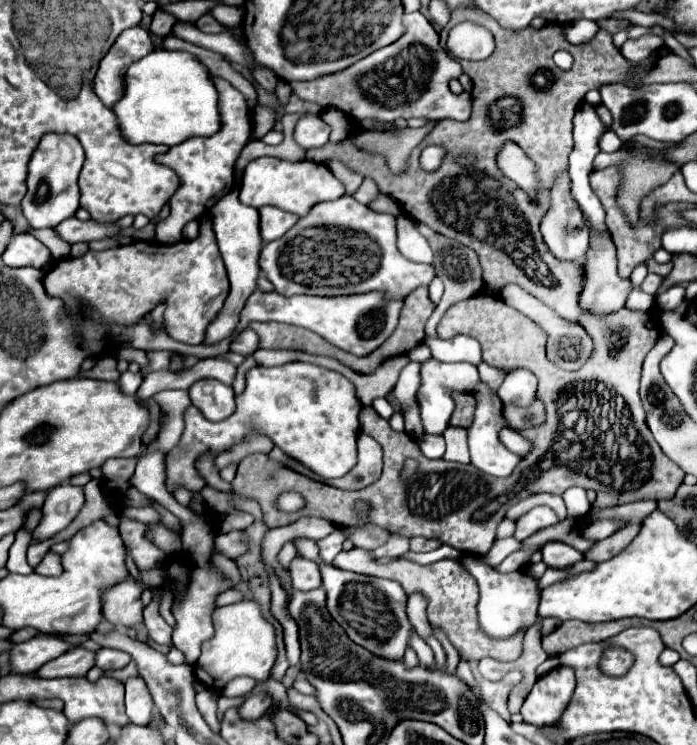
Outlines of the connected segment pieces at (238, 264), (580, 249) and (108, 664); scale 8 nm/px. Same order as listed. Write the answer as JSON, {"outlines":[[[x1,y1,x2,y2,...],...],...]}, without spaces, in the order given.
{"outlines":[[[237,190,223,196,211,210,213,214,213,232,227,268,227,276,231,282,229,298,225,300,223,310,219,312,217,320,207,328,205,344,213,344,223,336,229,336,235,330,235,324,239,322,239,312,245,306,247,298,257,290,257,278,259,278,259,254,263,250,263,238,259,232,259,212,251,206,245,206,239,202]],[[567,172,559,176,557,184,551,190,551,210,541,222,541,232,543,232,545,244,551,248,551,252,559,260,583,260,589,244,589,232,587,232,587,226,583,224,583,214,571,196,571,180]],[[101,648,97,652,97,662,95,666,101,668,103,672,107,670,119,670,119,668,125,668,127,664,131,662,131,656,123,650,115,650,115,648]]]}

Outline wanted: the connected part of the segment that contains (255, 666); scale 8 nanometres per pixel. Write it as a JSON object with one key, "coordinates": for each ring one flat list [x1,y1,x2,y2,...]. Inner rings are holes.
{"coordinates":[[255,600,237,602,231,606,221,606,215,610,215,636,201,646,201,658,195,664,195,678,205,684,205,688,223,690,229,680,237,676,249,676,257,682,265,682,271,674,271,668,277,658,277,644,275,644,275,626,263,618,261,608]]}

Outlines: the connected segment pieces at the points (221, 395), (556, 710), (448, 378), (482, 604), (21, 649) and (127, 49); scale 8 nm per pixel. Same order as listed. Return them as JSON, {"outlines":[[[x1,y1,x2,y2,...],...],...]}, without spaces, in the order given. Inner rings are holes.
{"outlines":[[[205,378,197,380,189,388,193,406,197,406,207,420,217,422,223,418,229,418,235,412,235,394,231,386,225,386,219,380]],[[559,666,547,676,539,678,529,692,521,714,525,722,535,726,555,726,565,712,575,692,575,670]],[[435,358,423,362,421,388,417,392,417,402,421,408,421,420,425,426,425,434,443,434,449,428,449,420,455,410,455,400,451,394,453,392,473,392,477,382,479,382,479,374,477,374,477,366,473,364,467,364,467,362,443,364,443,362,437,362]],[[461,556,459,562,471,572,479,584,479,622,481,628,491,636,491,638,507,638,513,636,515,630,519,628,529,628,537,620,537,606,539,606,539,590,537,590,537,580,529,576,527,570,511,572,511,574,499,574,495,568,491,568,485,562,479,562,475,556]],[[35,636,29,642,15,644,9,652,11,674,29,674,39,670,49,660,67,652,71,644,59,636]],[[141,26,127,28,111,46,99,64,95,76,95,94,107,108,113,108,125,92,125,72,127,68,155,50,151,34]]]}

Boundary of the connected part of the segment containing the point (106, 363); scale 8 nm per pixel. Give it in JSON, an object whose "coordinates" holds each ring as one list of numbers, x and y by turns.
{"coordinates":[[112,357,98,359,97,364,89,371,80,372,80,377,95,378,97,380,117,381,120,373,117,370,117,362]]}

